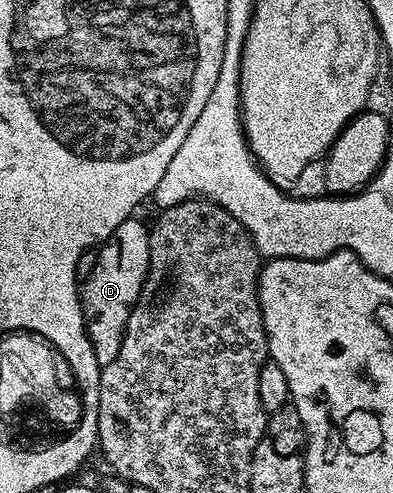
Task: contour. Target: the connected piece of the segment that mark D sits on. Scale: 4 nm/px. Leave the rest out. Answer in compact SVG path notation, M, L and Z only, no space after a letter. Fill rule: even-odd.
M134 216L123 220L113 235L101 243L97 250L95 272L91 272L91 276L87 276L87 280L79 286L87 336L91 340L91 348L95 348L95 360L99 360L101 367L111 364L111 360L119 356L127 320L140 302L141 289L147 280L150 227L144 226L139 218Z

